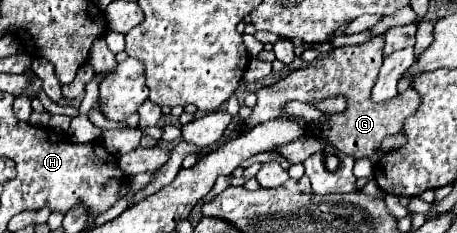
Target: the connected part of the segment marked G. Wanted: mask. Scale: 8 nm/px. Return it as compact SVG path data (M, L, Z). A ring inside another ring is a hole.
M374 36L372 40L358 44L358 46L340 46L324 54L322 58L314 60L310 66L294 70L290 76L284 80L262 88L256 92L258 100L256 106L252 108L250 118L242 120L232 132L230 140L238 138L240 134L246 134L246 130L252 130L258 124L264 124L268 120L284 116L286 102L298 100L298 102L318 102L324 98L334 98L336 94L348 98L348 110L344 114L324 114L324 120L318 124L308 124L308 130L312 132L314 138L340 148L344 154L352 158L370 158L372 162L378 162L382 156L380 152L380 142L384 136L390 134L400 134L404 120L416 112L420 106L420 96L414 92L414 88L409 87L405 92L397 94L388 102L372 102L372 86L376 82L378 70L380 70L380 60L382 60L382 46L384 40L382 36Z

